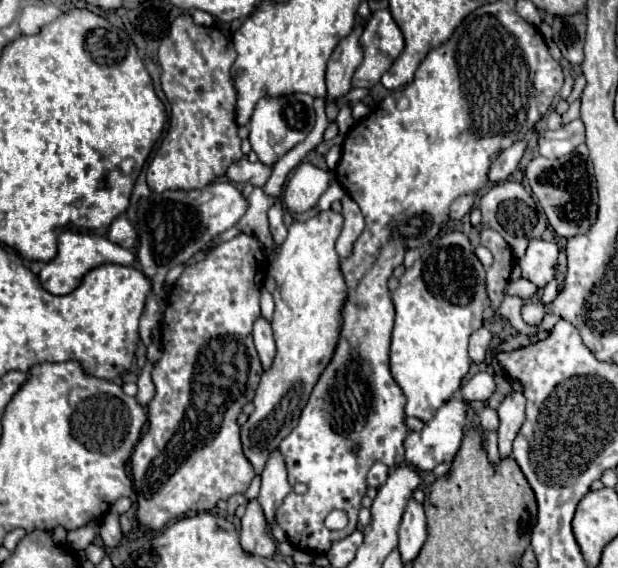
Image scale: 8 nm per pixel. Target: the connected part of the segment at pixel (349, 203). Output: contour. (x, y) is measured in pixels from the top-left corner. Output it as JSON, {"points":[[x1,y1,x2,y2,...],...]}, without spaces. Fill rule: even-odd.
{"points":[[349,194,343,196,341,206,343,206,341,214,343,214,343,218,345,218,345,224,343,224,343,230,341,230,339,238,337,238,335,248,337,248,339,258,343,260,343,258,347,258,347,256,351,254,353,242,361,236,361,232,363,232,363,228,365,228,365,220,363,220,363,214,361,214,357,202,355,202]]}

